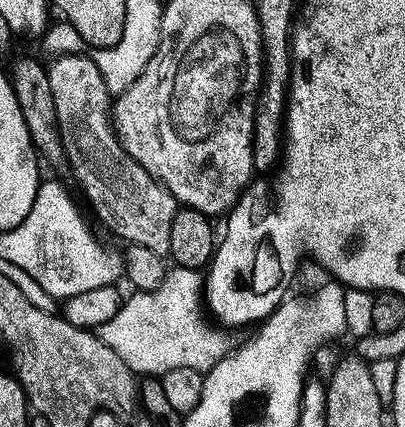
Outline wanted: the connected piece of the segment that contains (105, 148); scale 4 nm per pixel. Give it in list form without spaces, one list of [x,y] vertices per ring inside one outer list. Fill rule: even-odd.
[[[76,55],[55,57],[53,64],[47,65],[50,94],[54,94],[56,121],[68,168],[80,179],[93,206],[113,220],[112,228],[124,242],[146,246],[154,254],[167,257],[170,222],[174,222],[178,202],[159,180],[126,154],[112,127],[110,113],[114,100],[98,66],[91,55]]]

